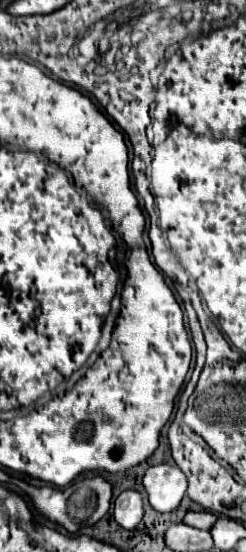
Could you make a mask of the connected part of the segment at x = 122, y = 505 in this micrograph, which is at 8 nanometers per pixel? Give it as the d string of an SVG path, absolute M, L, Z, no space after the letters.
M123 491L117 499L115 499L115 511L113 517L117 521L119 527L133 531L141 519L143 519L143 501L141 495L137 491Z

